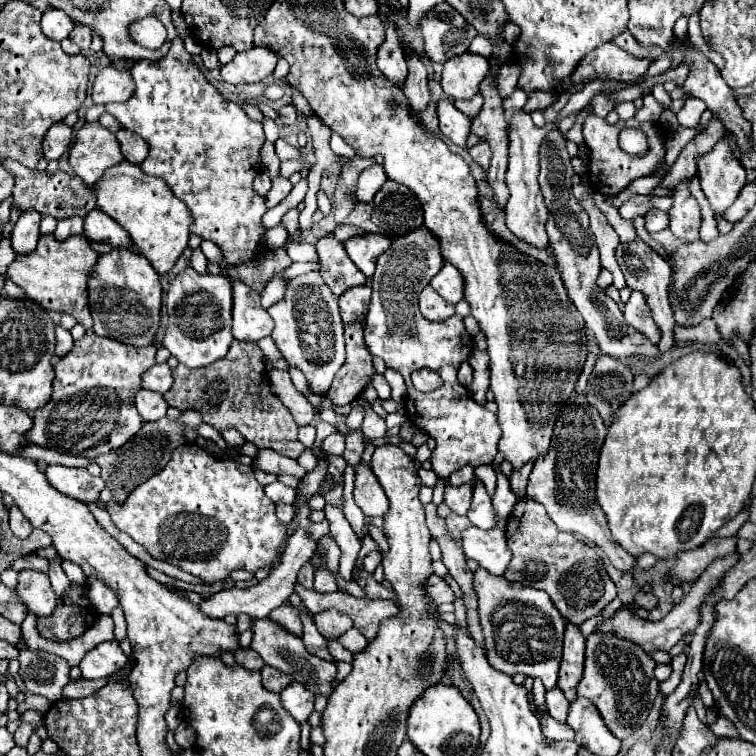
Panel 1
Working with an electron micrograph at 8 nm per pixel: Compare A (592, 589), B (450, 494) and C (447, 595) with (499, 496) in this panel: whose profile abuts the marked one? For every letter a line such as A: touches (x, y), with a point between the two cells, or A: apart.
A: touches (509, 515)
B: apart
C: apart

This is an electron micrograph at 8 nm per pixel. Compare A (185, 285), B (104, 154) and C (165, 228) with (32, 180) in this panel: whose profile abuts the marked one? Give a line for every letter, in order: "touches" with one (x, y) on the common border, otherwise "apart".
A: apart
B: touches (83, 180)
C: touches (96, 196)

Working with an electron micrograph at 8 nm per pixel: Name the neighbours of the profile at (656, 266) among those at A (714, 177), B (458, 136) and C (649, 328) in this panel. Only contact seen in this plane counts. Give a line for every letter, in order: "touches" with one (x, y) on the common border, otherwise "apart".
A: apart
B: apart
C: touches (651, 312)

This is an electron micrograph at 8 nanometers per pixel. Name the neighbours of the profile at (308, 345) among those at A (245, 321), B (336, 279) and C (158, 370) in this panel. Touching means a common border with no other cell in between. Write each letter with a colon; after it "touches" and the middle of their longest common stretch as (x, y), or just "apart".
A: touches (272, 321)
B: touches (327, 284)
C: apart

